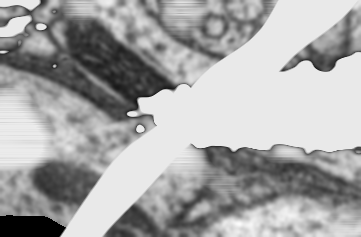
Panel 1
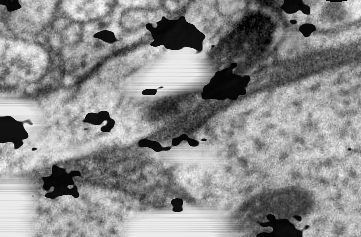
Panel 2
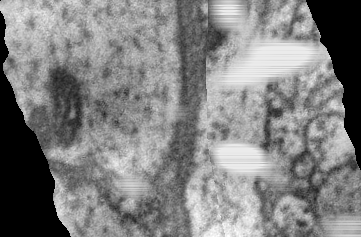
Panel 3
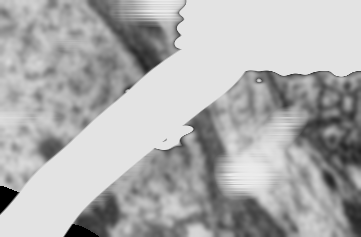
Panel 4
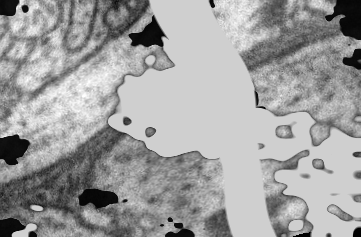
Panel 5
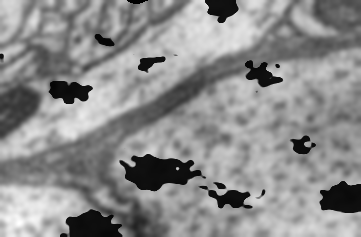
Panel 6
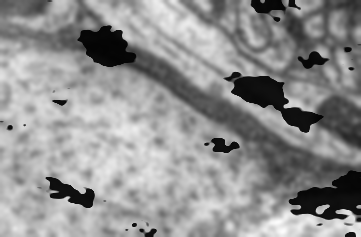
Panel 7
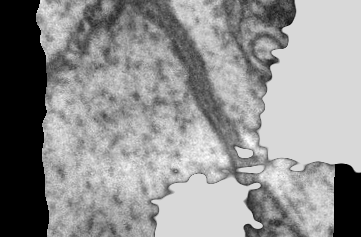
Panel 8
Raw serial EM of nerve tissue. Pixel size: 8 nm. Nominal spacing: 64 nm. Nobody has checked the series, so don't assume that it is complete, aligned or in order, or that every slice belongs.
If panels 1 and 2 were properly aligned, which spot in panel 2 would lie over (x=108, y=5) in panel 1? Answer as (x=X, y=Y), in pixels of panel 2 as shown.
(x=223, y=9)

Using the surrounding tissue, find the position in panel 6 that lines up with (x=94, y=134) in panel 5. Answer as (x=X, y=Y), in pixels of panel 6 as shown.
(x=129, y=118)

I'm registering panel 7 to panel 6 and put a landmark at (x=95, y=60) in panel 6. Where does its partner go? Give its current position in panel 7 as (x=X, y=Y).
(x=268, y=65)

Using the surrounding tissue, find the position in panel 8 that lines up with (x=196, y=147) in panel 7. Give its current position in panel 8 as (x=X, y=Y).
(x=152, y=101)

